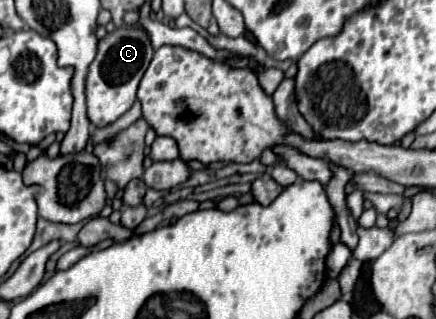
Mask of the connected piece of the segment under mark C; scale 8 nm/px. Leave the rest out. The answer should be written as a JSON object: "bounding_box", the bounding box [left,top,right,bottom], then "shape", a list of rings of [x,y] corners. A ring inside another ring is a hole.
{"bounding_box":[86,26,152,128],"shape":[[[122,26],[110,32],[104,40],[98,42],[98,54],[90,64],[90,72],[86,78],[86,102],[88,102],[88,118],[94,126],[102,128],[118,120],[136,100],[138,82],[152,60],[152,46],[144,30],[136,26]]]}

